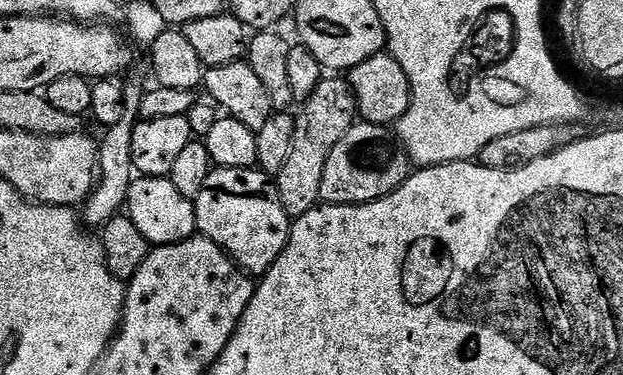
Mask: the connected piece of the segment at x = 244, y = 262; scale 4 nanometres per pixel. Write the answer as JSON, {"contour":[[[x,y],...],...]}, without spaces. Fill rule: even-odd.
{"contour":[[[214,166],[193,208],[198,232],[218,243],[250,276],[264,275],[289,240],[291,217],[283,209],[276,182],[260,169]]]}

